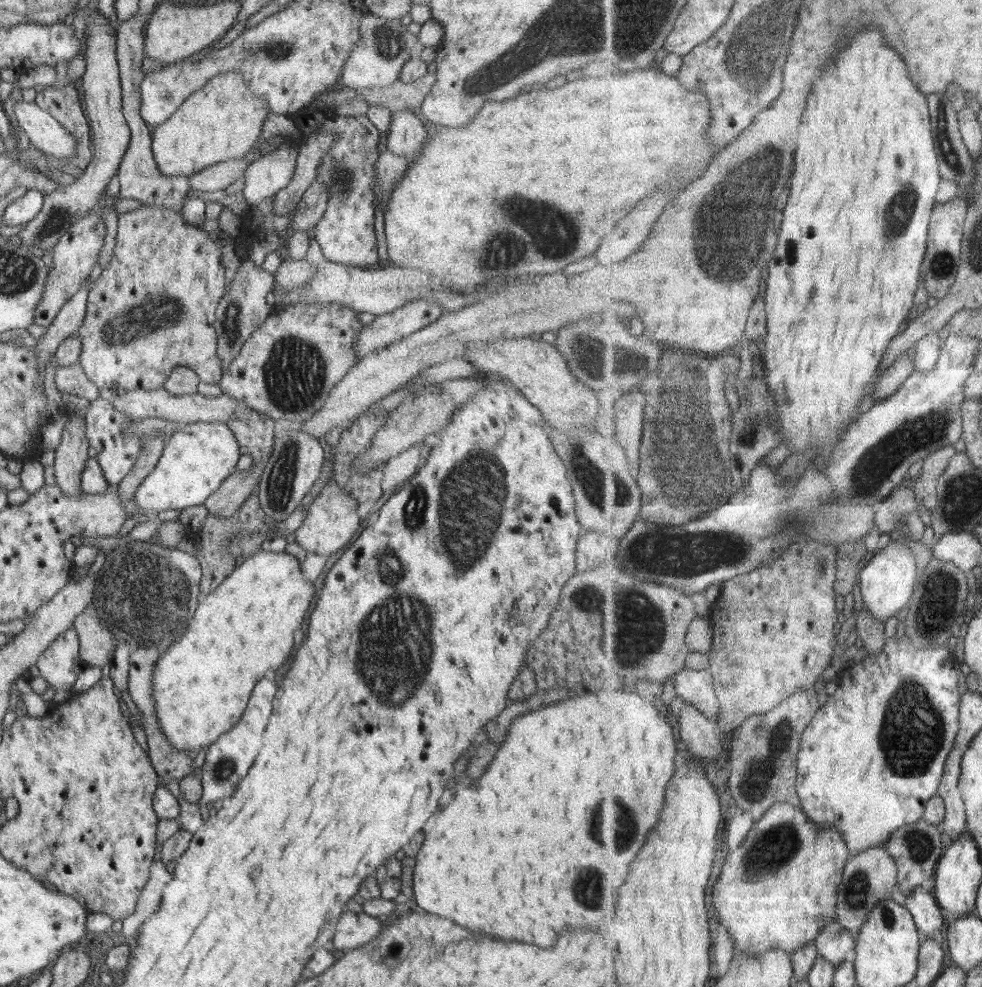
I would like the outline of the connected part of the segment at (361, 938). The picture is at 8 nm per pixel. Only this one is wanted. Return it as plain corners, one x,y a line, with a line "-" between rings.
344,910
334,931
333,945
342,951
358,948
382,932
382,919
366,913

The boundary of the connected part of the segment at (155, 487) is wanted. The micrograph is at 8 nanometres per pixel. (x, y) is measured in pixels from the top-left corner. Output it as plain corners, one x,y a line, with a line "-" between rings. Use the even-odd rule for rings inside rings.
198,421
180,425
165,442
164,450
156,466
140,481
140,485
134,493
134,502
142,512
146,510
156,510
156,512
165,510
181,511
187,506
204,504
206,499
218,490
220,483
236,471
235,468
241,455
240,444
236,440
234,432
224,422

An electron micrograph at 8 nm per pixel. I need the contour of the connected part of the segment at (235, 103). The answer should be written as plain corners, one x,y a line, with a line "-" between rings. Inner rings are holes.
228,73
212,78
210,82
206,83
201,90
198,90
196,93
190,94
186,98
185,102
182,102
182,105
176,110
163,124
152,128
152,152
154,154
154,160
158,164
158,170
162,172
161,174
168,178
188,178
201,170
204,170
207,166
212,166
213,164
218,164
230,159
242,159
247,152
250,152
254,143
259,139
260,134
262,133
262,124
264,119
270,112
267,110
266,104
263,102
262,98
258,95
254,95
246,86
245,79
243,75
239,73

